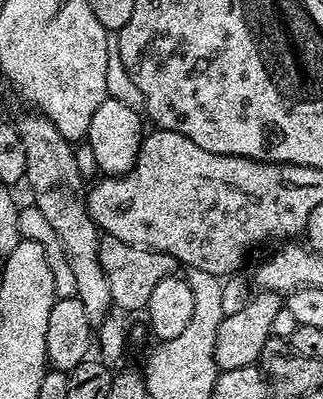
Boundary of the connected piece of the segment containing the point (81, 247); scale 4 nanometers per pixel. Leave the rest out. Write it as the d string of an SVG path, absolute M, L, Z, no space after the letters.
M41 113L33 114L24 116L16 123L25 147L25 182L30 183L33 206L52 226L64 249L65 260L76 278L75 298L87 310L91 324L96 325L105 320L106 311L113 306L108 279L99 261L102 235L87 209L86 182L80 177L73 144Z

